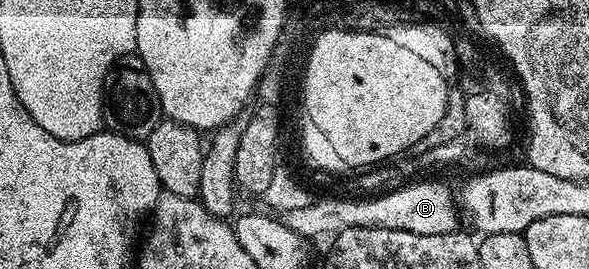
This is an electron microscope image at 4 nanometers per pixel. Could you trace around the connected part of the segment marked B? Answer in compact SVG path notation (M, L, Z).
M415 181L412 185L403 185L400 189L391 189L380 197L366 195L358 200L349 198L334 199L326 204L317 199L309 207L282 214L281 221L286 228L297 231L297 235L308 239L334 235L349 231L353 227L381 227L397 231L413 231L413 235L445 235L460 228L457 201L439 181Z

